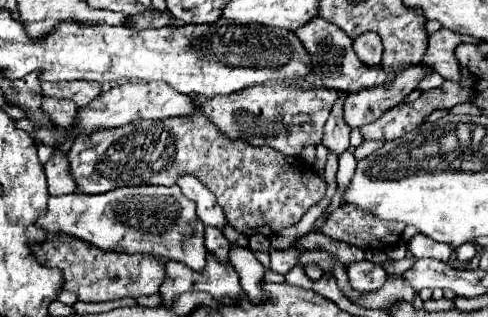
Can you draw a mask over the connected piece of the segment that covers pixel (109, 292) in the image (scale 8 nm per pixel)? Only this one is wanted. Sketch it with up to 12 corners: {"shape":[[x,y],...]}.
{"shape":[[76,237],[30,243],[78,301],[158,293],[156,257],[102,251]]}

